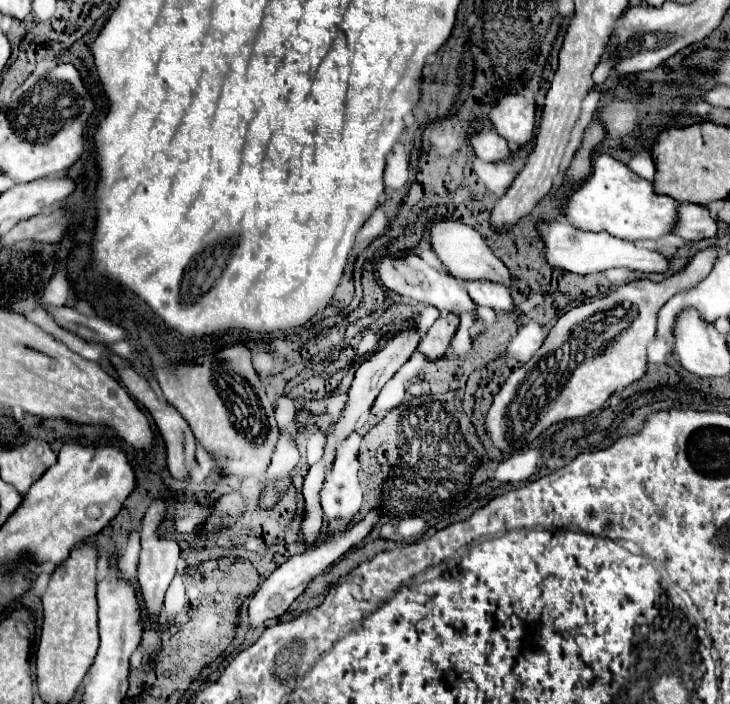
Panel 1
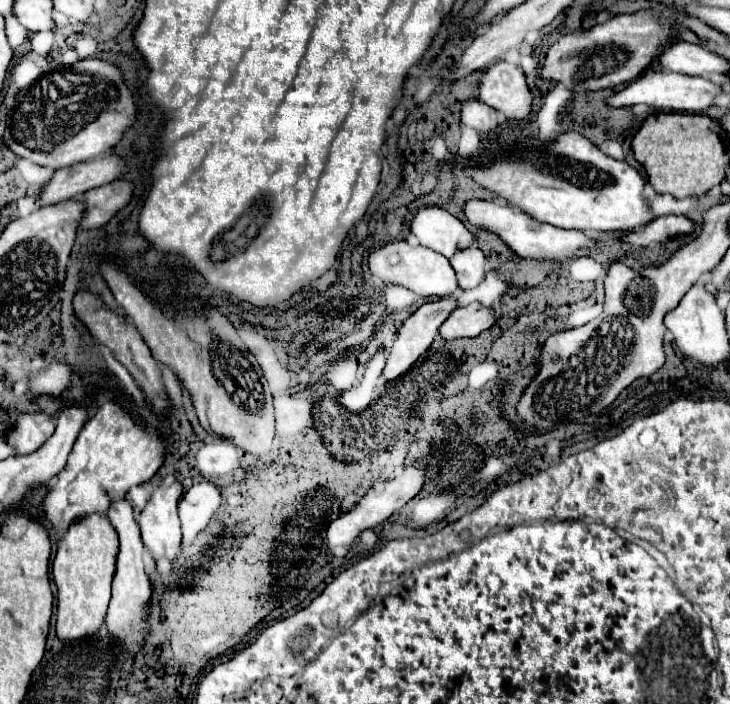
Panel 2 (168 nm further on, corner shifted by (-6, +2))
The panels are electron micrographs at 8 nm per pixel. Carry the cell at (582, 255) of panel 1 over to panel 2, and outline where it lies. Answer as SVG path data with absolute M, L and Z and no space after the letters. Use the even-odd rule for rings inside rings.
M470 200L464 212L474 226L482 226L490 232L496 232L522 258L566 262L566 260L572 260L574 256L598 250L598 240L586 236L584 232L564 230L558 226L550 226L546 222L538 222L536 218L530 218L530 214L522 214L518 208L498 204L494 200Z

